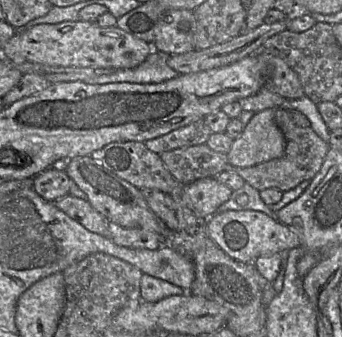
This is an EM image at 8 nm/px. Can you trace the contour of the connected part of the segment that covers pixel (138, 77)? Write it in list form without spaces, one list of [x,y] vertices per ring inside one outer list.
[[[153,51],[144,64],[133,69],[114,70],[110,74],[90,79],[90,85],[105,85],[110,83],[136,83],[151,84],[162,83],[179,76],[175,70],[170,68],[166,59],[169,54]]]

